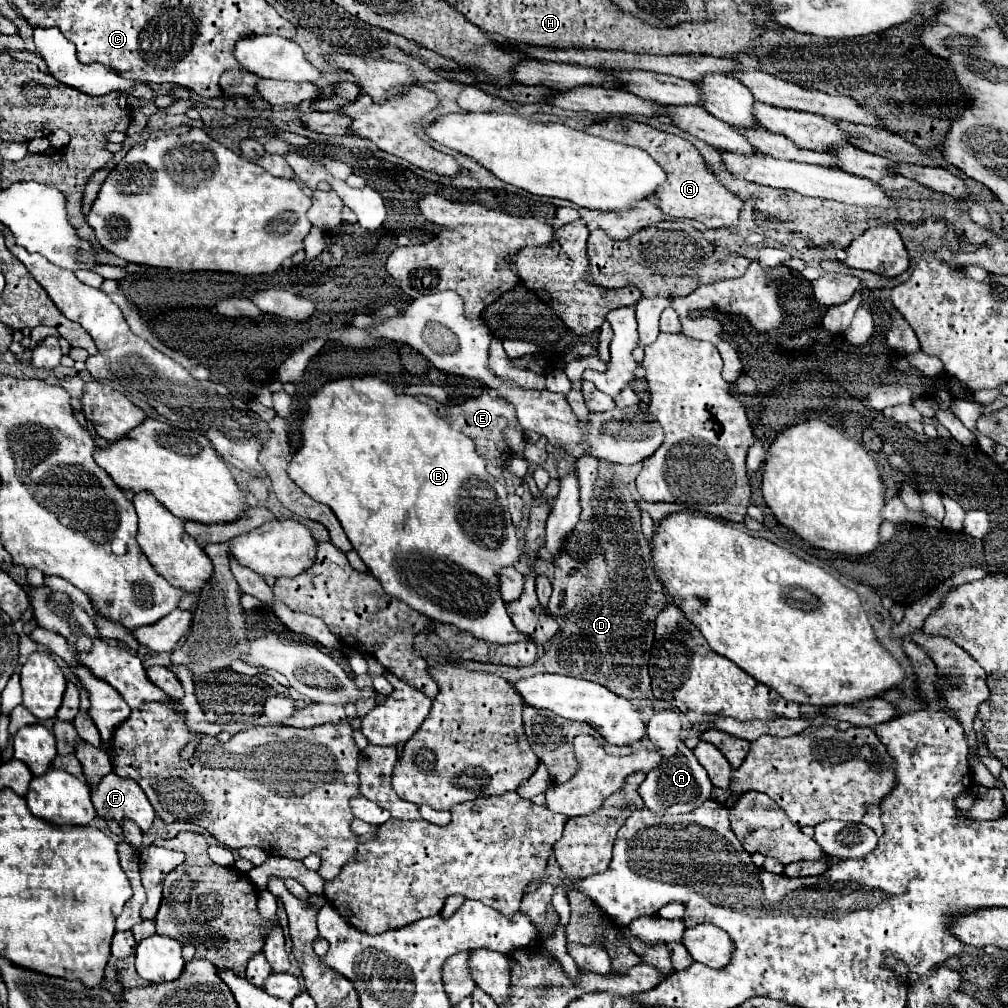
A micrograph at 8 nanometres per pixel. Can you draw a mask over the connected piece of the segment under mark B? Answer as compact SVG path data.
M375 376L333 380L333 382L325 384L323 388L319 388L309 398L307 408L309 410L307 410L307 416L305 416L303 426L301 426L303 434L307 434L307 438L303 438L303 446L293 456L287 472L289 472L291 480L295 480L295 484L299 488L303 488L303 492L307 492L317 502L327 504L335 512L335 516L339 518L347 538L353 544L353 548L357 550L357 554L365 562L367 570L381 582L385 594L391 598L403 600L409 608L427 616L433 622L453 624L461 630L471 632L475 638L481 638L487 642L511 644L511 642L523 640L525 636L515 630L511 618L507 616L507 608L505 608L505 602L503 602L501 592L499 592L499 570L505 566L513 566L521 558L521 554L523 554L521 552L521 538L517 536L517 528L513 526L511 516L507 512L507 490L497 478L493 478L487 472L485 460L481 460L481 456L477 456L471 438L453 430L443 418L435 416L429 406L417 402L413 396L397 394L387 382L383 382Z

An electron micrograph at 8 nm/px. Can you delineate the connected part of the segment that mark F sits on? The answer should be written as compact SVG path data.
M115 772L103 776L99 784L93 784L91 800L97 816L105 822L123 824L125 820L131 820L141 832L147 832L155 820L155 810L141 786L131 778L117 776Z

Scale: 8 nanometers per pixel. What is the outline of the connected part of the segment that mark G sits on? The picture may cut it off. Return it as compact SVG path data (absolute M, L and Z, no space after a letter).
M611 118L607 122L593 124L587 132L607 140L643 148L665 168L669 178L655 192L655 196L659 198L659 208L665 214L673 218L693 218L703 222L707 228L723 228L723 226L733 226L739 222L739 210L745 204L745 198L741 198L739 194L733 194L721 184L721 180L715 176L715 172L711 172L705 158L689 140L683 140L675 134L661 132L649 124L629 120L629 118Z

